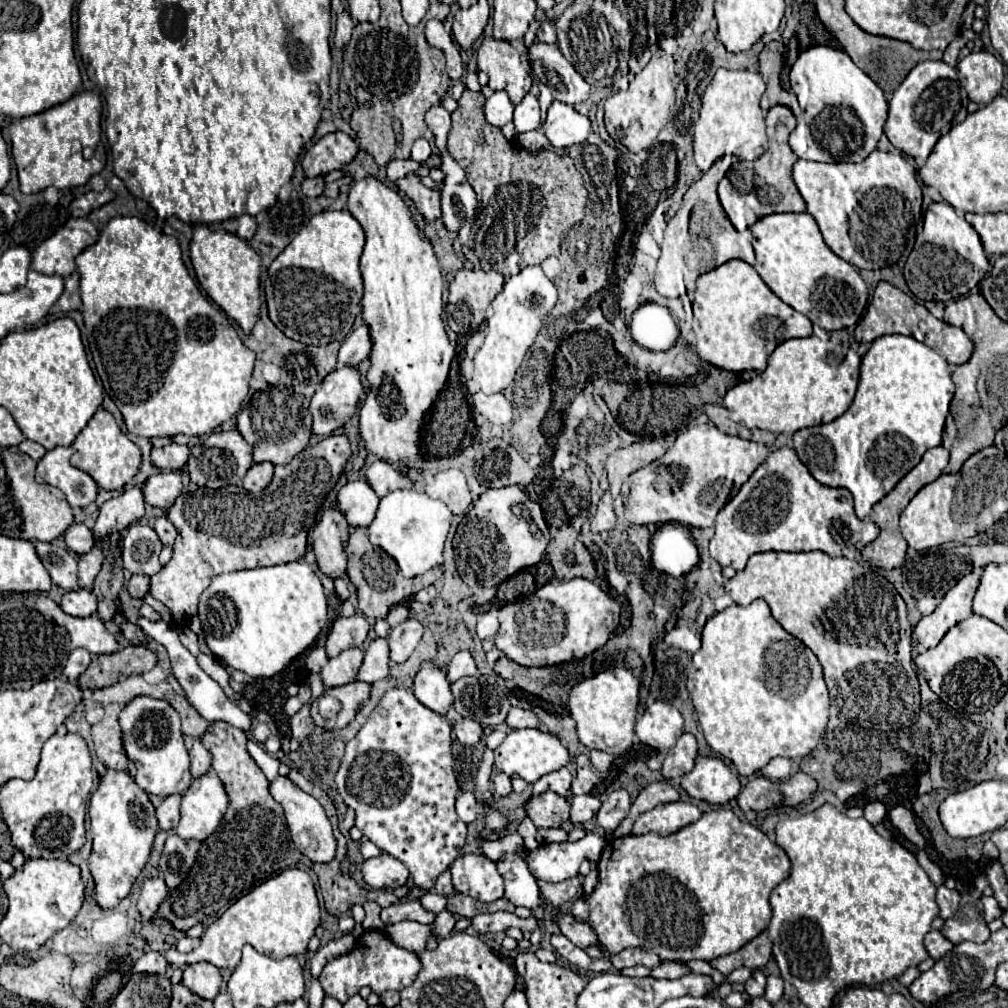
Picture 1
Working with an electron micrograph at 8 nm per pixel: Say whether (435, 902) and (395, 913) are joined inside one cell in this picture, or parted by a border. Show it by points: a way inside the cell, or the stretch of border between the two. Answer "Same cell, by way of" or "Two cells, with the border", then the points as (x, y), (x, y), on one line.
Two cells, with the border (419, 899), (421, 905), (426, 910), (431, 910), (432, 912), (435, 912), (437, 915)

